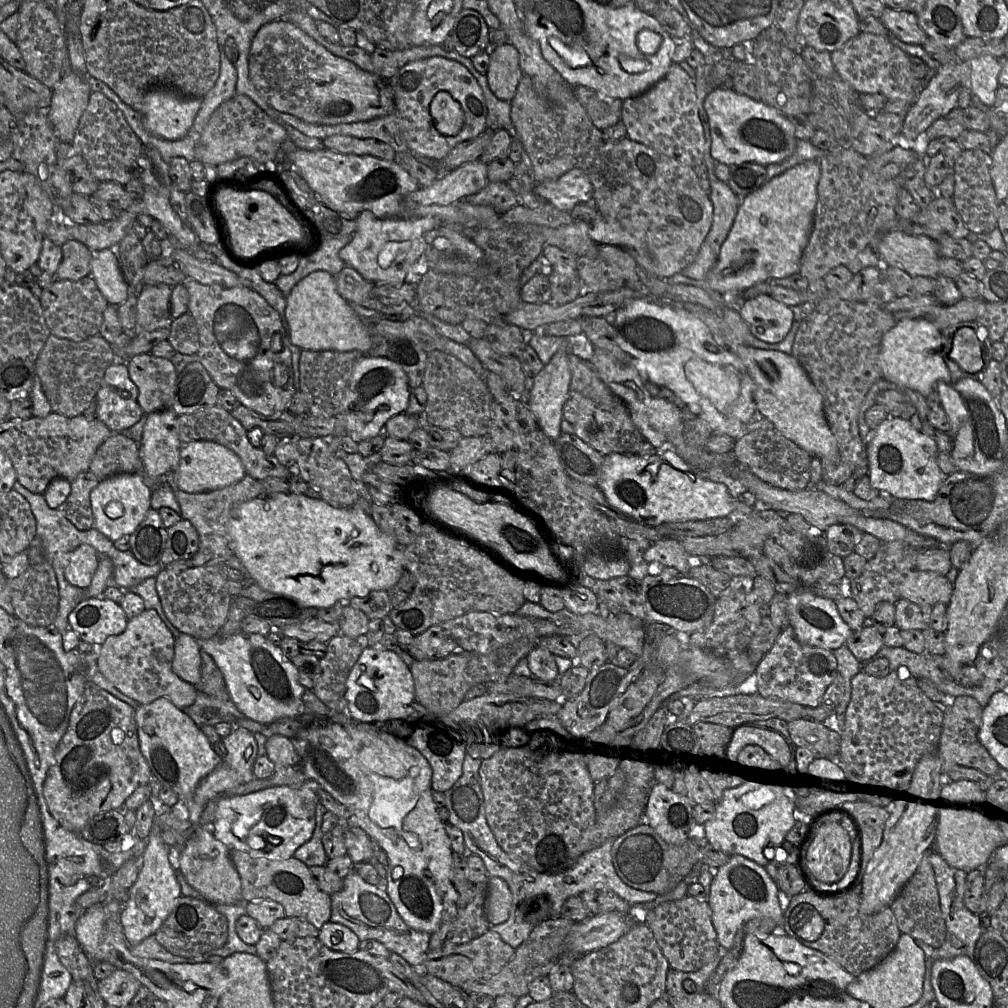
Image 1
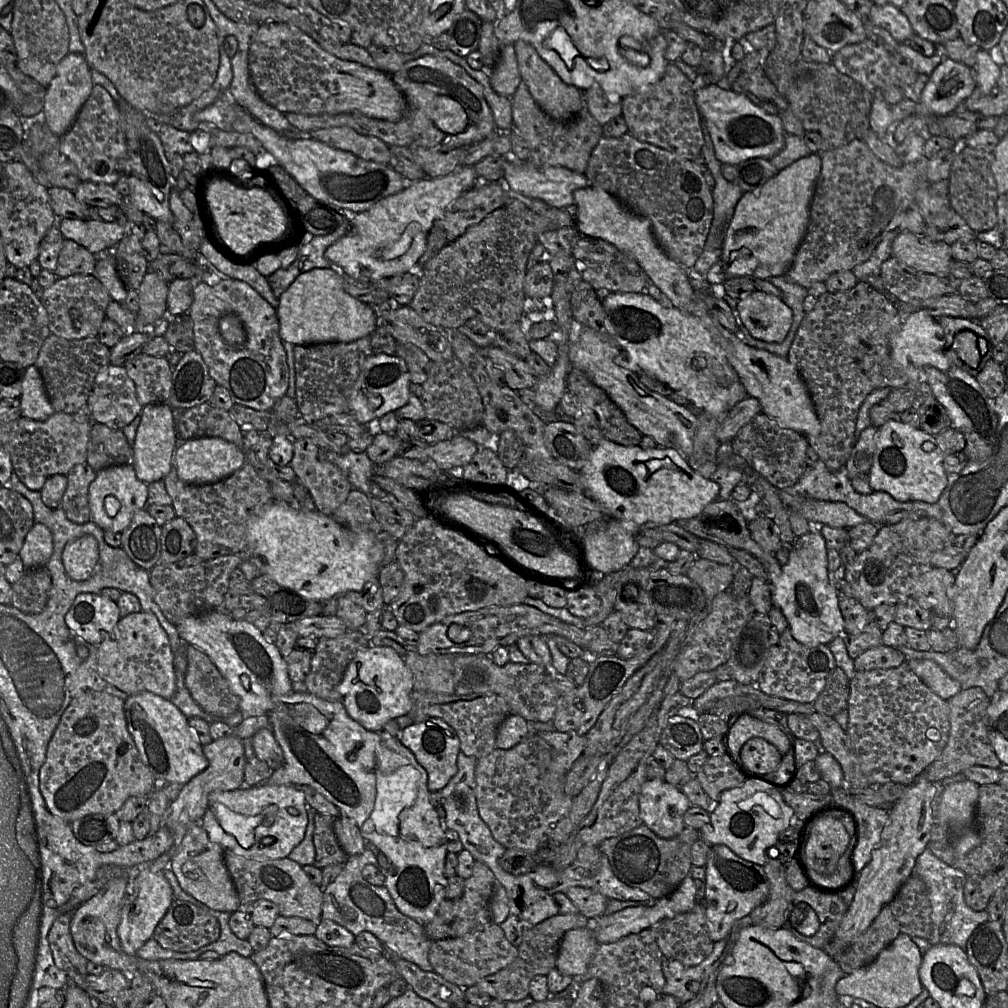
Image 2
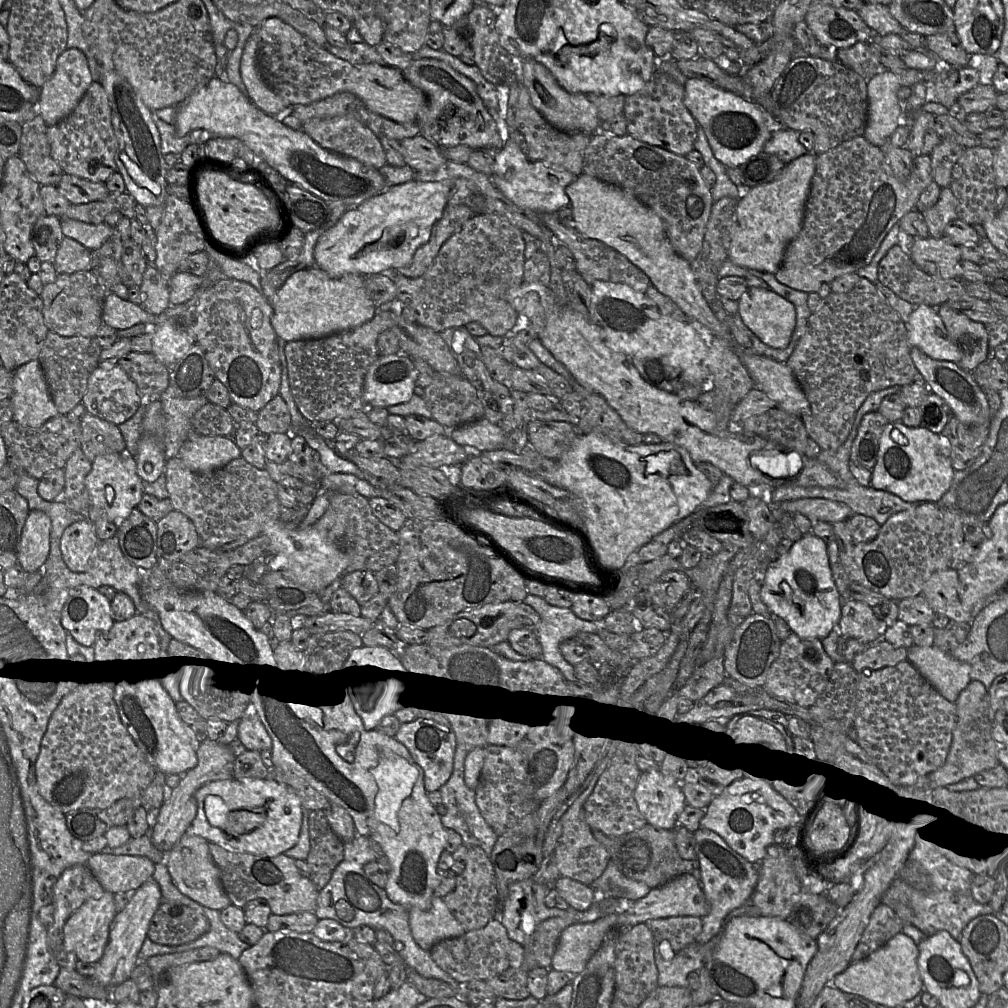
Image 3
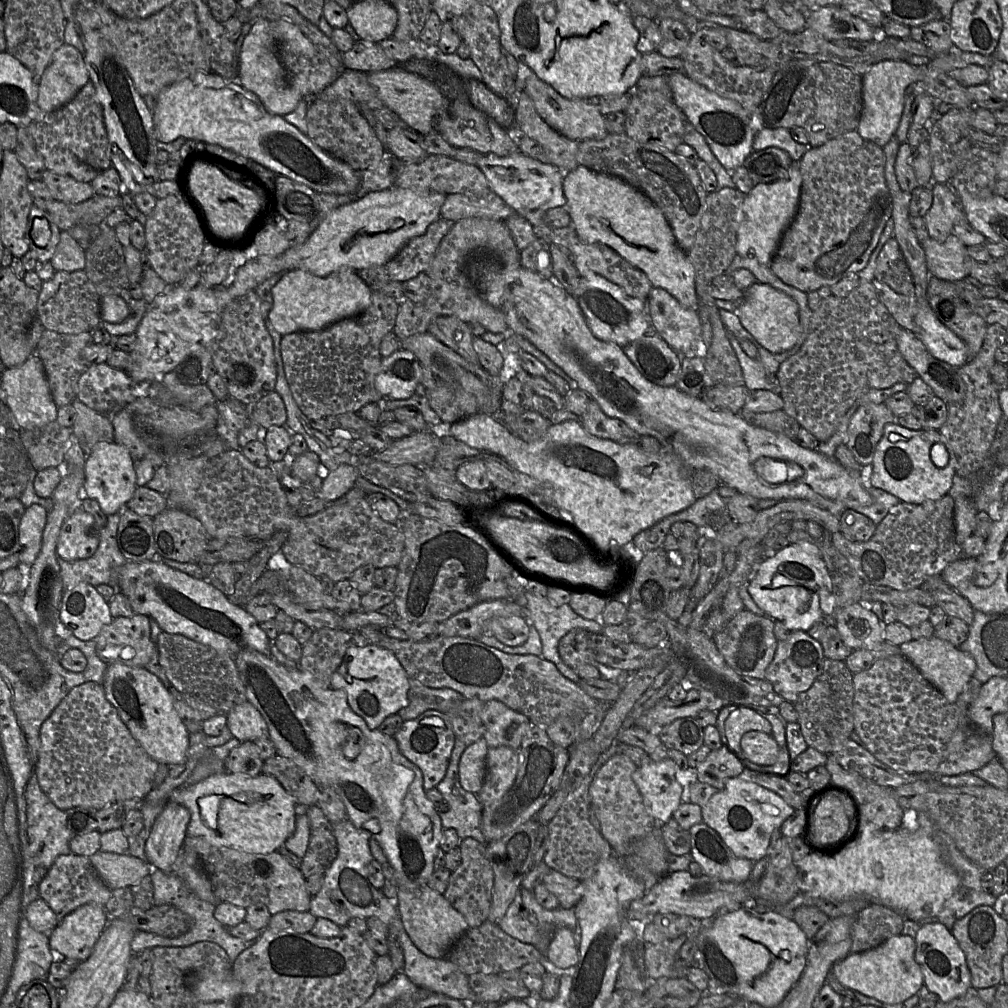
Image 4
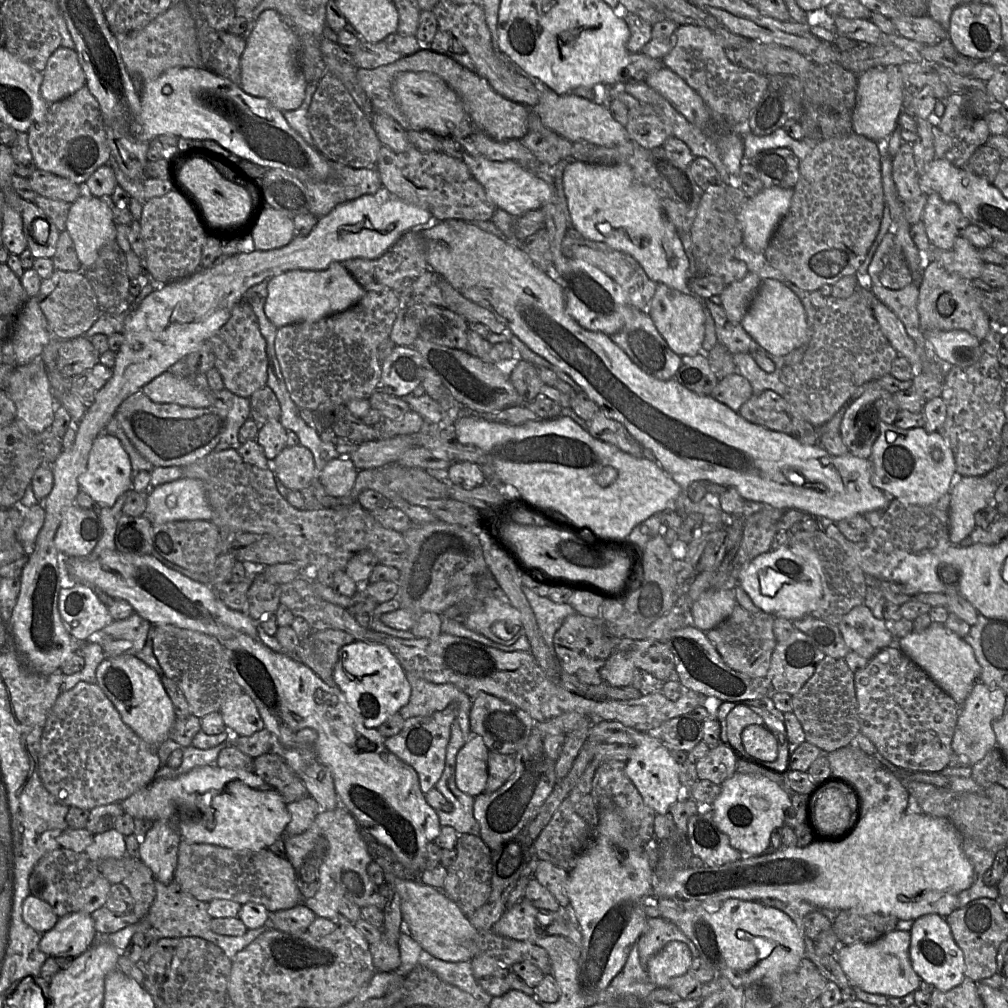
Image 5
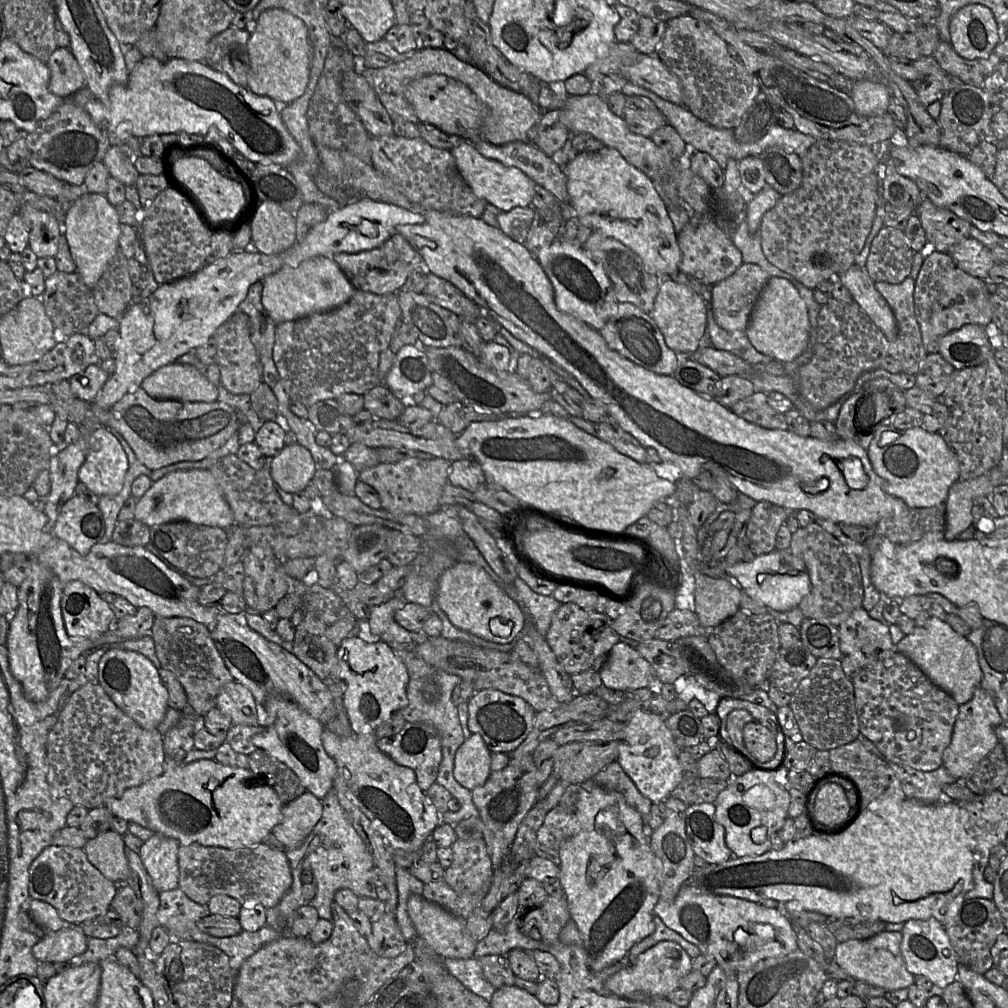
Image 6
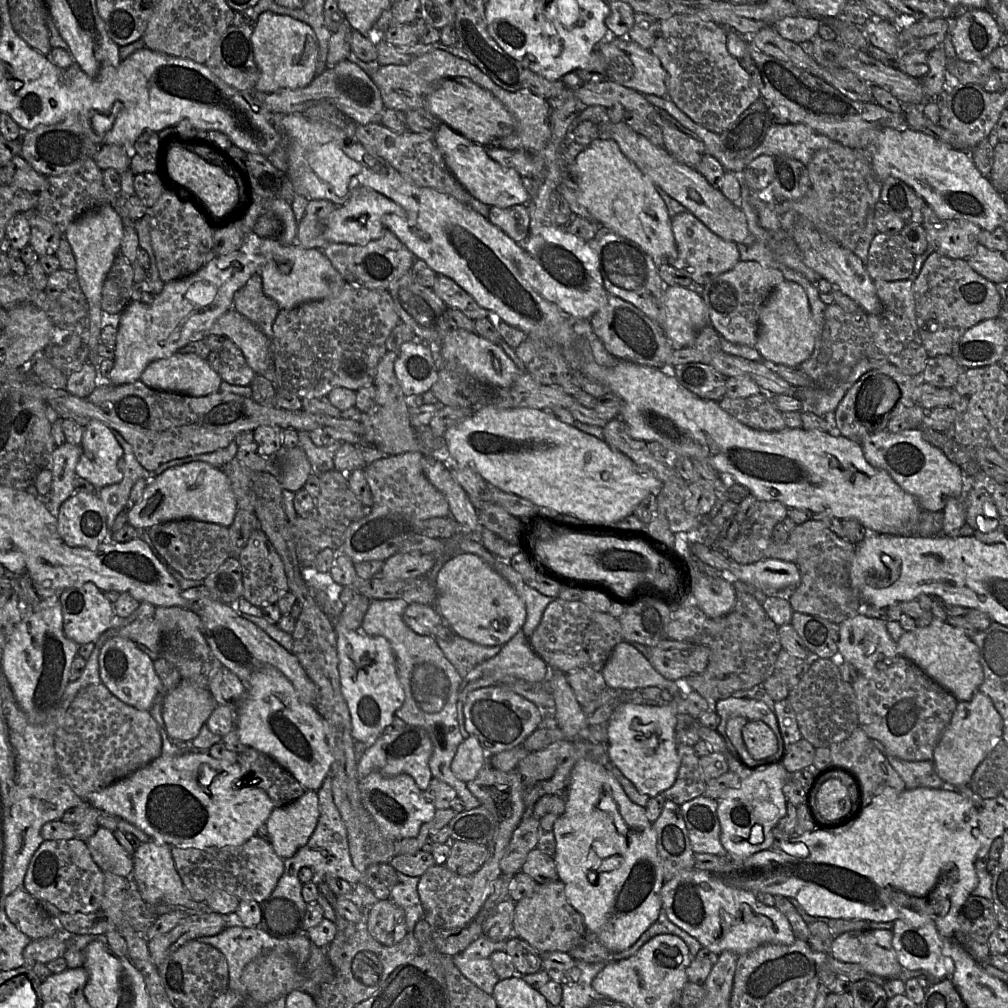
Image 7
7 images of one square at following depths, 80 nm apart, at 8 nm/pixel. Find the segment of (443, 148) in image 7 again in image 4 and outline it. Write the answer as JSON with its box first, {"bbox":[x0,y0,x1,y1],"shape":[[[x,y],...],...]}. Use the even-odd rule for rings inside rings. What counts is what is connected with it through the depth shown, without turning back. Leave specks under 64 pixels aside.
{"bbox":[478,150,566,244],"shape":[[[520,150],[500,157],[495,154],[483,155],[478,168],[484,173],[495,193],[515,212],[525,218],[535,234],[548,244],[553,241],[553,230],[545,222],[545,214],[556,207],[566,207],[563,193],[564,172],[552,164],[544,164],[524,155]]]}

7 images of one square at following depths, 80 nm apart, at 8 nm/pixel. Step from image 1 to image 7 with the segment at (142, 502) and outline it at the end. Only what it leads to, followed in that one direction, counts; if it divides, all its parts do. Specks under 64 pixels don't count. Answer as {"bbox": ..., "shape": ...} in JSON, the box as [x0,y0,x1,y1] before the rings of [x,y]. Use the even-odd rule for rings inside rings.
{"bbox":[76,420,124,489],"shape":[[[91,420],[83,429],[80,446],[83,452],[76,466],[78,476],[88,480],[96,489],[119,483],[122,480],[124,453],[110,427],[102,421]]]}

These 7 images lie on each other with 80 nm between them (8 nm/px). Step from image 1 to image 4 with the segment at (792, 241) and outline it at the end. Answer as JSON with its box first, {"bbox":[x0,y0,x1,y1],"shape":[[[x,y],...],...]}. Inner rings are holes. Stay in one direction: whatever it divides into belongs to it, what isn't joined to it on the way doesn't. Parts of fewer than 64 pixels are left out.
{"bbox":[736,161,802,265],"shape":[[[793,161],[788,175],[771,183],[756,184],[744,197],[737,224],[736,254],[769,265],[780,240],[795,218],[800,199],[802,175],[799,162]]]}

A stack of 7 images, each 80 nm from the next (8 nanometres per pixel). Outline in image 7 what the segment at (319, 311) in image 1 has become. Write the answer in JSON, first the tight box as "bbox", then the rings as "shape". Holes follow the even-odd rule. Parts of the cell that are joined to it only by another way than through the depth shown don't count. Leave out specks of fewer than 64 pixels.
{"bbox":[248,231,346,309],"shape":[[[254,231],[248,234],[248,239],[251,240],[251,238],[254,249],[264,258],[264,264],[260,269],[263,292],[273,299],[280,309],[291,309],[304,302],[321,300],[336,295],[346,282],[322,250],[318,248],[304,248],[297,243],[284,245],[277,237],[258,237]]]}

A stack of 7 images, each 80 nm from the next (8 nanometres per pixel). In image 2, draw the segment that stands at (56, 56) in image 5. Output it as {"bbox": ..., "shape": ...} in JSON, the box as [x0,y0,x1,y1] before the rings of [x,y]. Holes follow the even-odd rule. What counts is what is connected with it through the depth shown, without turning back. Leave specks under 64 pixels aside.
{"bbox":[42,53,93,136],"shape":[[[68,53],[58,64],[56,75],[47,87],[42,110],[42,115],[54,134],[63,136],[71,128],[81,107],[89,98],[93,86],[91,68],[85,55]]]}

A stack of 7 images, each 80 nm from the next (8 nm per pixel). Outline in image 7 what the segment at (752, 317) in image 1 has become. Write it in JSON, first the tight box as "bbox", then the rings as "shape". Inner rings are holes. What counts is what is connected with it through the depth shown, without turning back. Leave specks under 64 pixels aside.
{"bbox":[755,280,815,367],"shape":[[[785,280],[777,285],[763,305],[755,349],[764,360],[775,364],[798,367],[813,352],[815,324],[804,289],[795,282]]]}

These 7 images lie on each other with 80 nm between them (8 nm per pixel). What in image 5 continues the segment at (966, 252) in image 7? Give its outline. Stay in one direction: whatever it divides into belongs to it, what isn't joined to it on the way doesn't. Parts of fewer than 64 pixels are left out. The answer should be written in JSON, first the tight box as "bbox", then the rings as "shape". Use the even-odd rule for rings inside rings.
{"bbox":[921,190,970,250],"shape":[[[923,190],[923,192],[928,194],[928,199],[921,220],[931,247],[949,250],[970,222],[964,217],[957,204],[944,201],[933,190]]]}

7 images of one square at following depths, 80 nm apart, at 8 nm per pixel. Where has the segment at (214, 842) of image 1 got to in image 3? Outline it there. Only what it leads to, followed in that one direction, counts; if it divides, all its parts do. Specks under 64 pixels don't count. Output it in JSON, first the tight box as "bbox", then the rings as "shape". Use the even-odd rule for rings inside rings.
{"bbox":[162,835,232,911],"shape":[[[187,835],[177,842],[162,863],[168,870],[178,889],[196,902],[218,911],[232,904],[221,883],[221,873],[209,851],[209,843],[200,836]]]}

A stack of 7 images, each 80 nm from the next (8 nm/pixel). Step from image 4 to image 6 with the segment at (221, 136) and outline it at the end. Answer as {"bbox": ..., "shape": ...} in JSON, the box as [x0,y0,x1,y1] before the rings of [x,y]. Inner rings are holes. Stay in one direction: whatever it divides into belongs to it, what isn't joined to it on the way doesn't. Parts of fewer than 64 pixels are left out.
{"bbox":[68,57,302,167],"shape":[[[143,57],[138,65],[129,73],[128,80],[125,84],[117,84],[109,89],[105,101],[96,98],[96,96],[94,96],[94,94],[86,86],[68,99],[72,99],[75,103],[86,110],[94,123],[96,123],[102,130],[105,131],[111,145],[120,145],[122,142],[128,142],[123,141],[124,139],[142,139],[152,134],[178,134],[179,132],[186,132],[188,134],[198,134],[205,136],[210,130],[215,130],[219,132],[223,137],[225,137],[232,144],[236,151],[240,152],[247,159],[254,163],[276,164],[282,167],[287,167],[289,164],[300,159],[302,154],[299,144],[289,133],[281,118],[280,106],[274,100],[267,96],[254,94],[247,87],[242,87],[234,83],[226,74],[212,69],[203,61],[192,61],[183,58],[170,58],[163,62],[154,57]]]}

